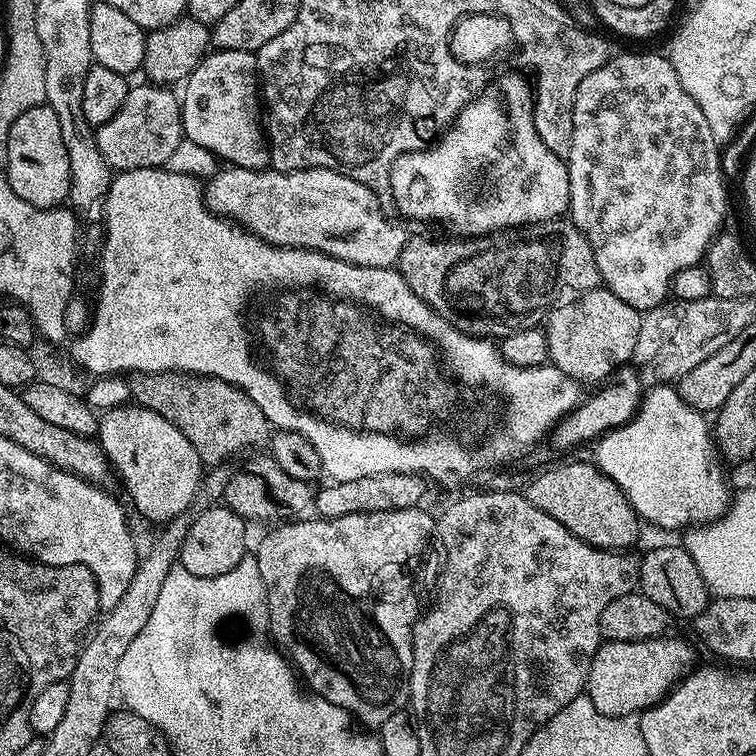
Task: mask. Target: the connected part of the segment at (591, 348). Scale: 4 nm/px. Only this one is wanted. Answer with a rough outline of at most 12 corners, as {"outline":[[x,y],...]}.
{"outline":[[603,286],[546,317],[548,359],[581,385],[631,361],[638,309]]}

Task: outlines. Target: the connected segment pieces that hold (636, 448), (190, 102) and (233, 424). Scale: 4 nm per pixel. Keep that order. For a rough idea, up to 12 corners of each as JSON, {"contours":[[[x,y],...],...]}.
{"contours":[[[671,383],[594,463],[656,528],[728,511],[709,417]],[[212,50],[183,85],[184,135],[263,172],[253,53]],[[137,372],[132,400],[178,426],[205,465],[269,443],[245,392]]]}

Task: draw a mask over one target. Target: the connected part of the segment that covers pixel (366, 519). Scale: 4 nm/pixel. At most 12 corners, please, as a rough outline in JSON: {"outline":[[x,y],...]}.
{"outline":[[417,506],[300,518],[254,549],[311,695],[407,709]]}

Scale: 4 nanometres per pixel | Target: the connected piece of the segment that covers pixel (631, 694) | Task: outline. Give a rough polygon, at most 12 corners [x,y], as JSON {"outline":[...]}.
{"outline":[[601,643],[586,694],[600,714],[636,716],[691,669],[689,644]]}

